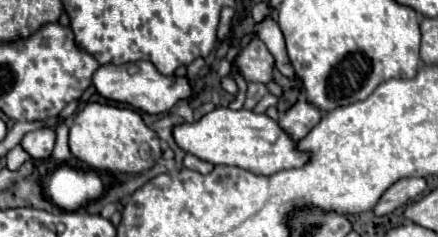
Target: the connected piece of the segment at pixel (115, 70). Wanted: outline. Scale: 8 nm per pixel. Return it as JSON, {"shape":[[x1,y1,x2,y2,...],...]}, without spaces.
{"shape":[[138,61,134,63,138,71,130,71,128,67,130,65,102,65,98,69,98,73,94,73,94,85,98,89,98,93,106,99,112,99,112,101,120,101,120,103,126,103,134,109,142,109,150,115,160,115,160,113,166,113,170,111,180,99,188,99,192,95,192,85,188,81,186,75,182,77,176,77,176,75,160,75,158,69,150,63,150,61]]}

